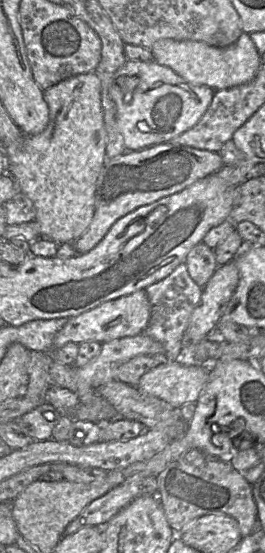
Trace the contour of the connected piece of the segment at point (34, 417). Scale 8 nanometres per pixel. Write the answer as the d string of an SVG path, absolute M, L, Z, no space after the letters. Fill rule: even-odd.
M46 401L34 410L23 414L17 423L34 441L47 441L52 438L52 431L60 418L58 411Z

